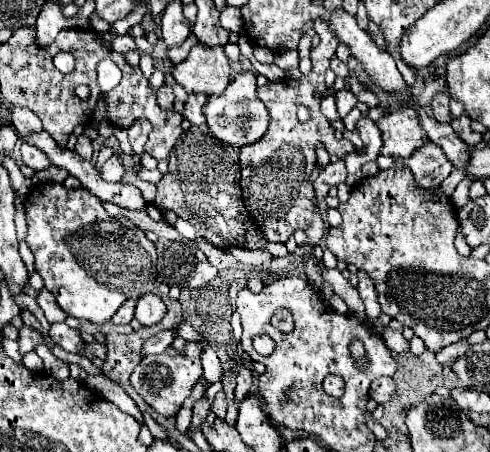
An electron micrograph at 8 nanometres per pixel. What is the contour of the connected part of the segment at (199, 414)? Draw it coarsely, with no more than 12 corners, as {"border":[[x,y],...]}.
{"border":[[207,398],[199,400],[193,408],[193,422],[191,422],[187,436],[193,430],[201,428],[201,422],[207,418],[209,408]]}

